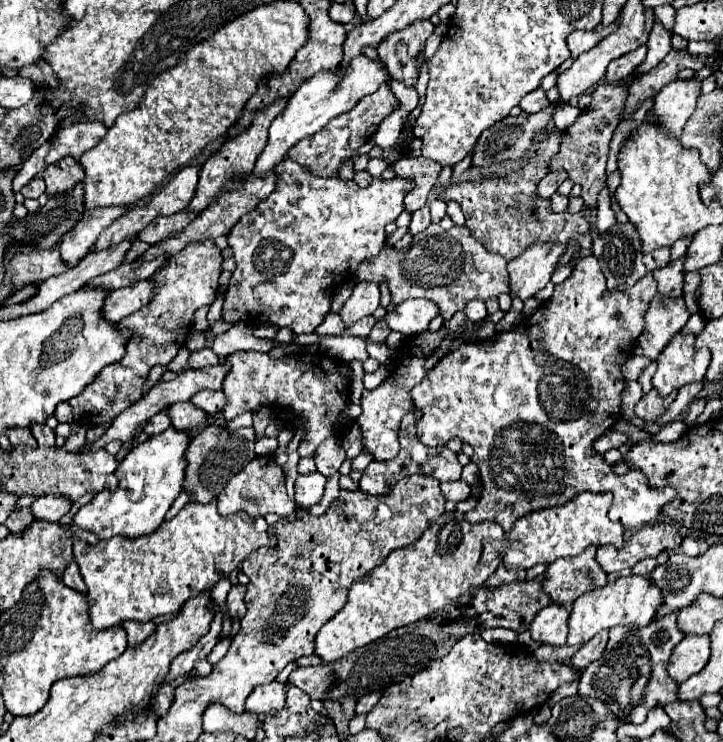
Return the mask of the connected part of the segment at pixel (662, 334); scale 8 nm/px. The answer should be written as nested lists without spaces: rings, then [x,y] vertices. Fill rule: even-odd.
[[[654,296],[650,308],[644,316],[646,326],[644,332],[638,336],[634,354],[646,356],[650,360],[658,360],[662,350],[668,346],[670,338],[682,330],[688,322],[690,312],[684,306],[682,298],[660,298]]]

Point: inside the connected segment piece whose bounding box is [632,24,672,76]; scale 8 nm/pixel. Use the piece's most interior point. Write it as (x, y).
(658, 44)

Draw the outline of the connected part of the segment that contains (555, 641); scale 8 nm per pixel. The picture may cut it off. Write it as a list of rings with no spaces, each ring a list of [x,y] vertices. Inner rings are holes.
[[[548,604],[534,616],[534,620],[530,624],[532,640],[538,644],[550,644],[550,646],[566,644],[568,616],[570,616],[570,610],[566,606]]]

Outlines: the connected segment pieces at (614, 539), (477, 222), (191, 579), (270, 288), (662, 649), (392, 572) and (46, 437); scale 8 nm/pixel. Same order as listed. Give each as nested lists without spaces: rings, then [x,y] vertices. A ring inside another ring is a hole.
[[[582,492],[564,506],[526,514],[505,535],[502,564],[508,570],[528,570],[536,564],[552,564],[554,560],[564,556],[578,556],[588,546],[602,546],[602,544],[622,546],[624,530],[620,524],[608,518],[610,502],[612,494]]]
[[[552,130],[548,140],[540,142],[536,154],[528,158],[528,162],[520,168],[520,172],[508,174],[500,180],[476,180],[466,184],[452,184],[444,188],[438,198],[454,200],[462,206],[466,216],[466,226],[476,240],[480,240],[490,252],[504,256],[506,260],[514,260],[526,252],[528,246],[534,242],[558,242],[568,244],[576,236],[590,234],[590,222],[580,214],[554,214],[548,204],[550,200],[542,200],[536,196],[538,182],[548,174],[550,158],[560,148],[560,132]]]
[[[188,502],[170,522],[164,522],[154,534],[148,534],[148,536],[140,536],[136,540],[128,540],[128,538],[122,538],[122,536],[114,536],[110,540],[100,540],[96,546],[90,546],[88,542],[80,540],[80,538],[74,538],[74,560],[78,562],[80,566],[80,574],[88,586],[88,600],[92,600],[92,608],[90,608],[90,620],[92,620],[92,628],[94,630],[108,630],[108,628],[116,628],[120,626],[122,622],[126,620],[134,620],[134,622],[150,622],[154,620],[156,616],[162,616],[162,614],[176,614],[182,610],[182,606],[194,598],[196,594],[202,594],[206,590],[212,590],[216,582],[220,582],[222,578],[228,578],[230,572],[234,570],[240,570],[242,562],[258,548],[273,547],[276,545],[277,540],[268,536],[268,524],[264,518],[248,518],[248,516],[240,516],[240,514],[234,514],[234,516],[220,516],[218,510],[216,510],[216,502],[210,502],[210,504],[198,504],[198,502]]]
[[[290,158],[276,166],[276,188],[272,194],[258,202],[258,206],[238,220],[238,226],[228,234],[228,246],[236,258],[236,270],[230,278],[228,290],[224,294],[222,318],[230,324],[236,322],[256,322],[260,314],[262,324],[290,326],[296,334],[310,334],[330,312],[330,300],[342,282],[350,280],[358,266],[366,258],[380,254],[386,232],[384,226],[394,222],[404,210],[404,196],[412,190],[412,182],[404,178],[380,180],[374,178],[368,188],[356,186],[356,182],[342,182],[338,176],[318,178],[302,170]]]
[[[676,614],[656,618],[642,630],[634,630],[632,626],[614,626],[610,630],[606,654],[582,670],[578,694],[604,700],[616,716],[622,716],[624,722],[642,724],[650,710],[676,700],[678,684],[668,676],[666,666],[674,646],[682,638],[684,634],[676,628]]]
[[[444,512],[418,542],[394,550],[368,578],[352,582],[344,608],[316,634],[316,654],[322,662],[344,658],[344,654],[350,654],[400,626],[432,616],[450,602],[456,602],[462,594],[482,586],[486,580],[474,580],[482,548],[484,542],[474,534],[460,512]]]
[[[34,424],[32,434],[38,440],[38,446],[42,446],[42,448],[54,448],[56,446],[54,444],[54,432],[46,424]]]

